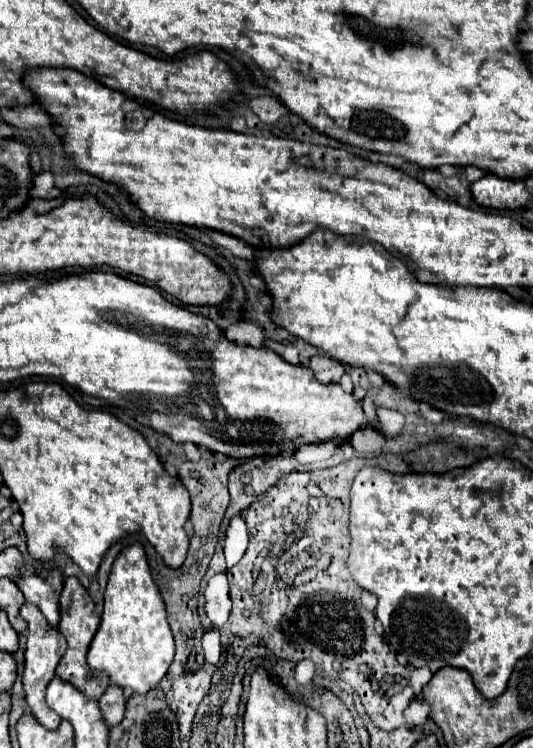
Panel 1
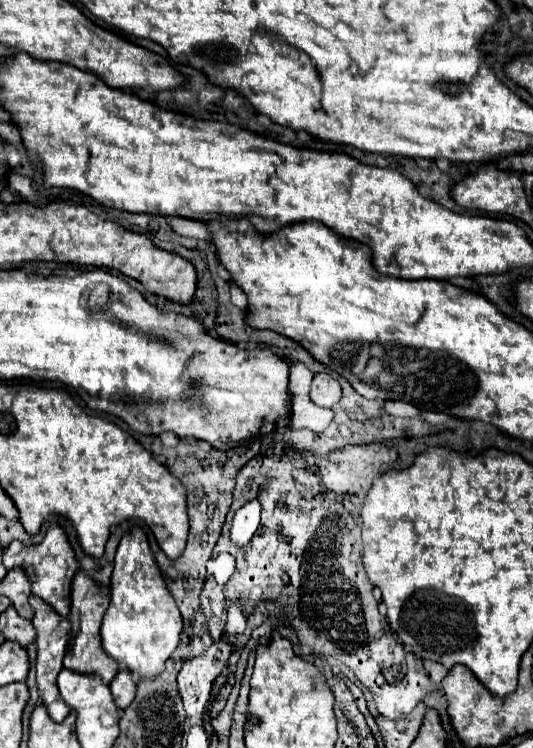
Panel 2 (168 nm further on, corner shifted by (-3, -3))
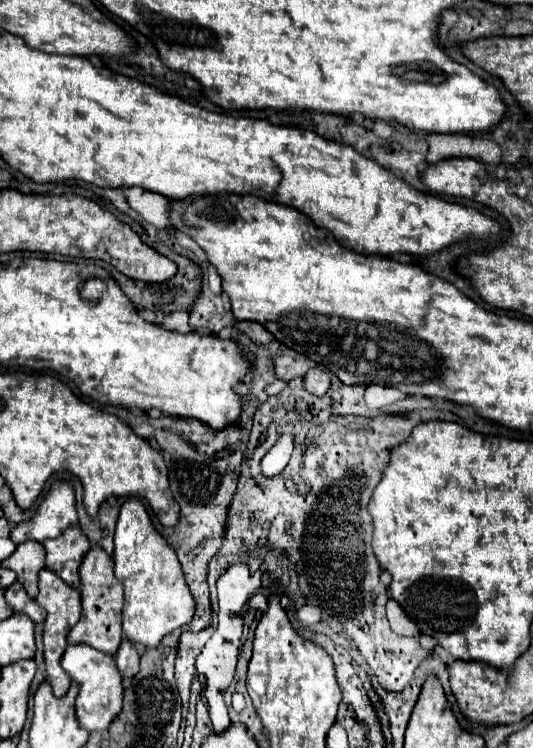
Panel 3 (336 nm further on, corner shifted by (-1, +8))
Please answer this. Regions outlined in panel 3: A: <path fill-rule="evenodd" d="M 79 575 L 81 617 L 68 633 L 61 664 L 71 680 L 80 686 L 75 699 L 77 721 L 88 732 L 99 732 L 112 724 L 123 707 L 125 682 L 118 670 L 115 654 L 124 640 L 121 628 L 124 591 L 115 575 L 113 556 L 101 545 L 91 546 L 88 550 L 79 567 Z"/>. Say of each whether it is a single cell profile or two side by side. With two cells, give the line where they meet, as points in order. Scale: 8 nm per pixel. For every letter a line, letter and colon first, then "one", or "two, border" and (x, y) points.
A: two, border (67, 644), (85, 643), (90, 647), (97, 648), (114, 656)

